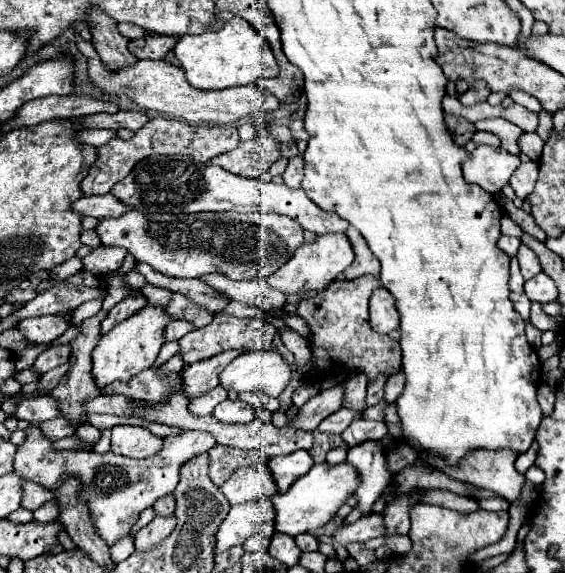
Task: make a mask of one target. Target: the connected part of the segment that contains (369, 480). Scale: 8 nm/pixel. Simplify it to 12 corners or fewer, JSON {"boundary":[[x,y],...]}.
{"boundary":[[373,441],[351,447],[347,463],[359,475],[357,509],[371,515],[391,481],[383,449]]}

